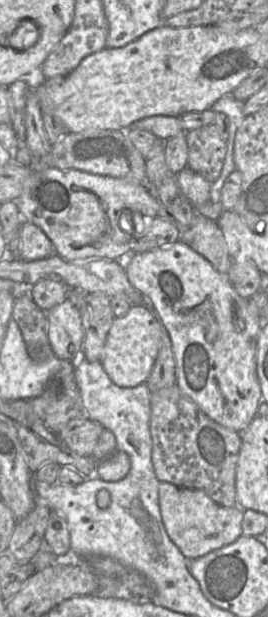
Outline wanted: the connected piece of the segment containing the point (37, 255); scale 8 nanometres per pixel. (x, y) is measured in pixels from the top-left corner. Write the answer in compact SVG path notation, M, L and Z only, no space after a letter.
M31 222L20 227L19 257L25 261L47 258L55 253L54 246L41 228Z

